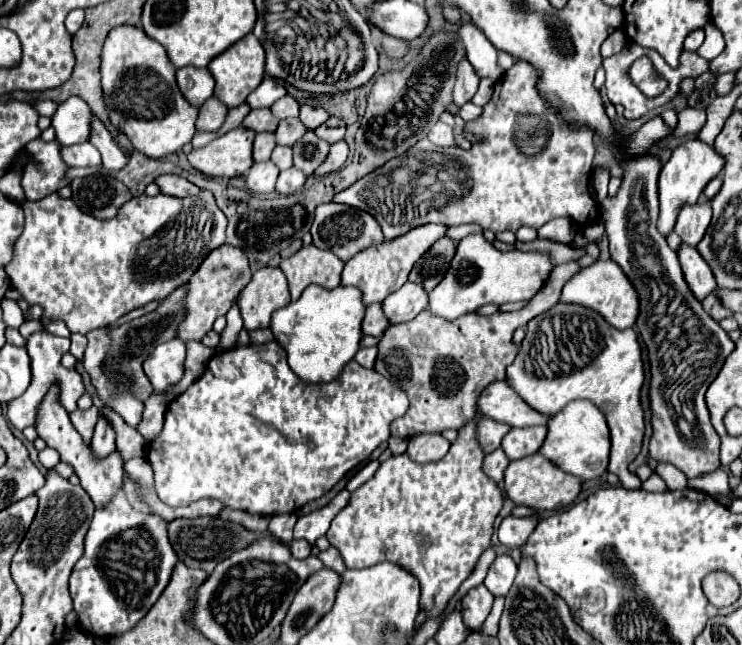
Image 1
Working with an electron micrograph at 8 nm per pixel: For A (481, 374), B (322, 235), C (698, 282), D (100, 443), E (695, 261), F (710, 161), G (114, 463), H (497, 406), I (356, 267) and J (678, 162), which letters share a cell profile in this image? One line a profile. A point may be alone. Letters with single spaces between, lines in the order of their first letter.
A
B
C E
D
F J
G
H
I

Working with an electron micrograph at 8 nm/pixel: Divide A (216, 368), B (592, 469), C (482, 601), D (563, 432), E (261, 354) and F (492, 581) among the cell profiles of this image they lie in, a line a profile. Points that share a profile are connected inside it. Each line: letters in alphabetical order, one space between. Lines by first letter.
A E
B D
C
F

